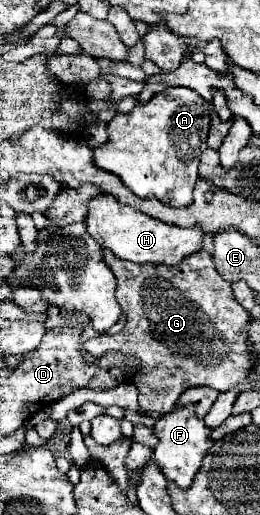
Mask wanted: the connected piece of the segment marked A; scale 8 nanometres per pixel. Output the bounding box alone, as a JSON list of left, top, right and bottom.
[93,88,209,206]

